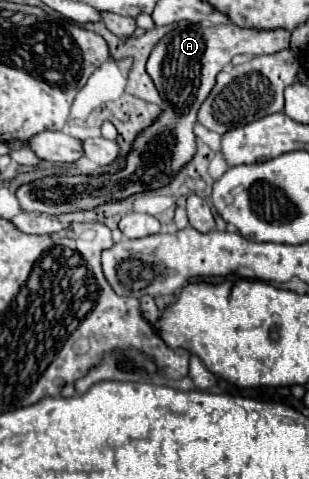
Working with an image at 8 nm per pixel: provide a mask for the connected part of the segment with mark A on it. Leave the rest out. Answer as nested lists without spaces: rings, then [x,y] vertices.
[[[200,24],[176,26],[168,32],[152,50],[146,70],[154,80],[160,96],[164,98],[162,116],[156,124],[146,128],[136,142],[132,152],[126,156],[126,166],[118,174],[104,176],[50,176],[30,186],[20,186],[20,206],[24,210],[44,212],[58,216],[64,212],[76,212],[100,206],[104,202],[122,200],[130,194],[156,190],[172,182],[180,168],[192,160],[196,152],[196,136],[192,132],[198,108],[210,94],[216,84],[218,72],[230,64],[236,54],[274,54],[290,48],[290,34],[284,28],[276,30],[256,30],[256,28],[238,28],[236,24],[222,24],[204,28]]]

